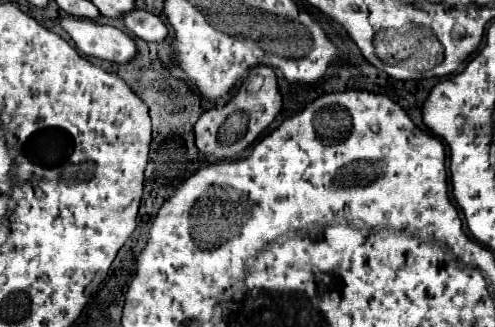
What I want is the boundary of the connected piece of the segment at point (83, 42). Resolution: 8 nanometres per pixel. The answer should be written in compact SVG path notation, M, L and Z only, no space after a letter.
M73 16L59 18L59 24L71 36L75 46L87 56L123 64L137 54L135 42L119 28L95 24L93 20Z

